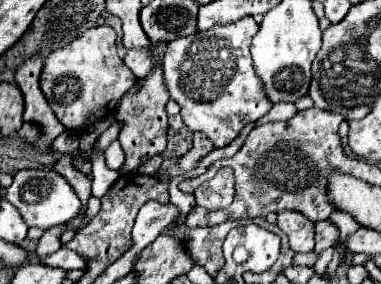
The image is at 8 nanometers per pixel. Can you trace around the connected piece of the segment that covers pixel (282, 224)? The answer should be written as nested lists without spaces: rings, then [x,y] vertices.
[[[282,211],[278,215],[278,227],[288,235],[290,247],[296,253],[308,253],[314,249],[314,221],[298,211]]]

